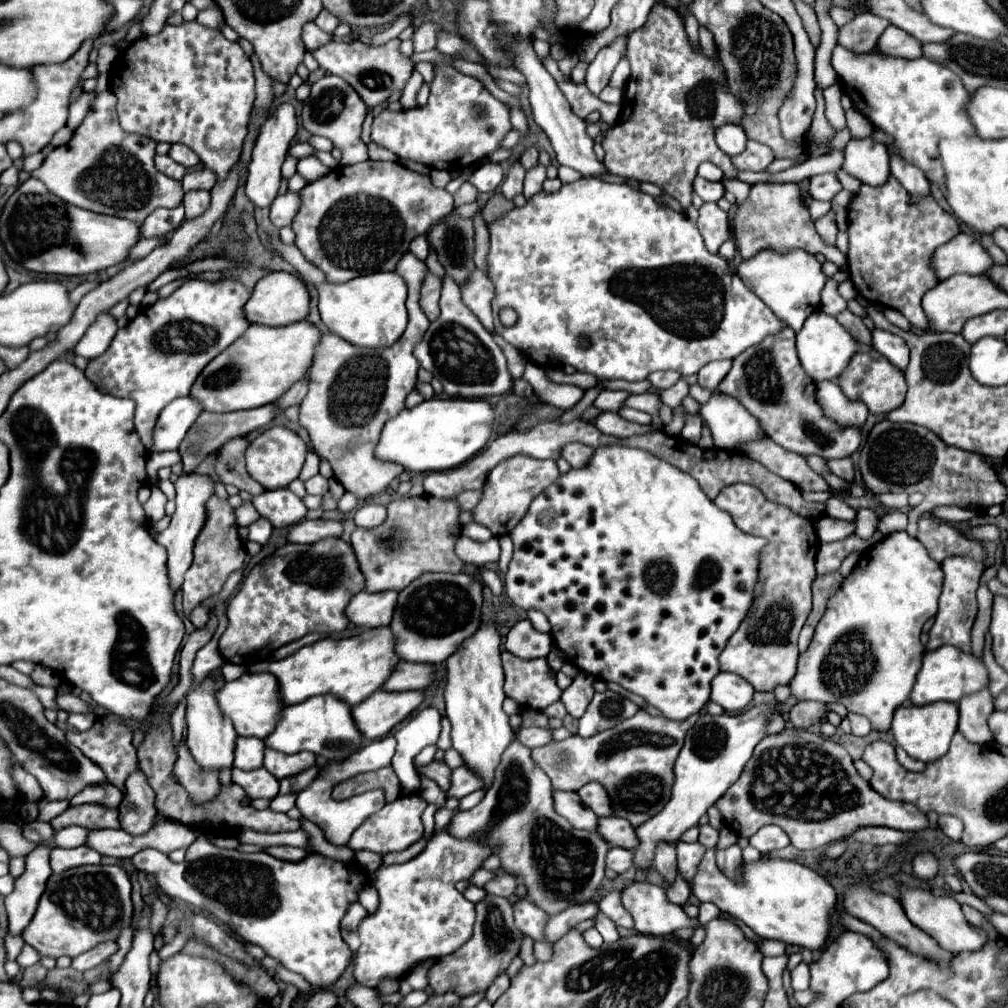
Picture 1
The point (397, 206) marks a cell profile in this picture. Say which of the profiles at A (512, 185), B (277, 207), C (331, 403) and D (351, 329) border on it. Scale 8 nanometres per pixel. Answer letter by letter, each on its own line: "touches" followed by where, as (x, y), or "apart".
A: apart
B: touches (297, 209)
C: touches (399, 259)
D: touches (324, 273)

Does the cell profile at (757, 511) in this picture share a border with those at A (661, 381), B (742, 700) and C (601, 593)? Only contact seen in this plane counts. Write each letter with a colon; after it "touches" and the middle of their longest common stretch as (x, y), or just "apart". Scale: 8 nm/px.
A: apart
B: touches (741, 676)
C: touches (758, 576)

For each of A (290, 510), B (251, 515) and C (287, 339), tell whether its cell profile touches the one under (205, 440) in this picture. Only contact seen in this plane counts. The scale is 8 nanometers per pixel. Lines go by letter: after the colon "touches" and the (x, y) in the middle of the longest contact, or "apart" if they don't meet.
A: apart
B: apart
C: touches (241, 409)

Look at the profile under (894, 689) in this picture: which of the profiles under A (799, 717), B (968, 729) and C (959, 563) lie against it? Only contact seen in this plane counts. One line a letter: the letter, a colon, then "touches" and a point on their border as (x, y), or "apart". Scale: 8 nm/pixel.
A: touches (811, 700)
B: apart
C: touches (941, 589)

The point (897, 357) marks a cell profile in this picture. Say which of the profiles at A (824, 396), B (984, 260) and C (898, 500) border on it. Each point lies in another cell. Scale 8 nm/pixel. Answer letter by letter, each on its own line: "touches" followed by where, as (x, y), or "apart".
A: apart
B: apart
C: apart

